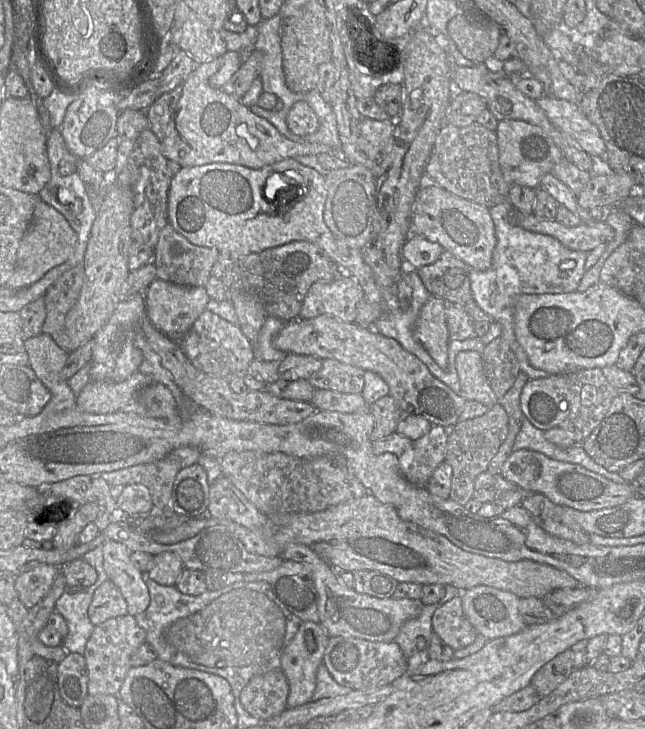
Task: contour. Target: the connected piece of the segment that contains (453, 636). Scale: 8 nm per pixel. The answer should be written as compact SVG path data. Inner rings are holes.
M456 596L439 606L432 616L435 632L454 651L472 644L478 633L462 608L461 596Z

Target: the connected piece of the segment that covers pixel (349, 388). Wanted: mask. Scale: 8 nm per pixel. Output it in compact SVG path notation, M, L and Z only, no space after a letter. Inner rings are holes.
M334 358L322 360L321 368L308 381L315 389L329 389L346 394L362 394L365 371Z

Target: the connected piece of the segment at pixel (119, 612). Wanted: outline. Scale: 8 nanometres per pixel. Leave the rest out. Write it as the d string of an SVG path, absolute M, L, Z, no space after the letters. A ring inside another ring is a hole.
M109 579L96 589L88 613L97 626L111 618L128 614L128 604L119 587Z

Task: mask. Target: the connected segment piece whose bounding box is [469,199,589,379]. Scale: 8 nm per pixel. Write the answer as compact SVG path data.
M508 199L493 205L489 208L491 218L495 226L496 245L492 253L491 266L485 271L479 271L472 267L469 270L470 287L473 299L478 306L488 314L493 321L502 326L503 337L510 345L516 355L520 371L524 372L529 379L544 378L550 375L544 370L533 367L522 346L516 340L514 332L514 306L516 298L522 294L543 294L543 293L569 293L577 290L579 283L586 271L585 262L589 252L582 250L571 250L564 246L556 238L547 234L541 234L516 226L509 221L509 212L513 209Z

